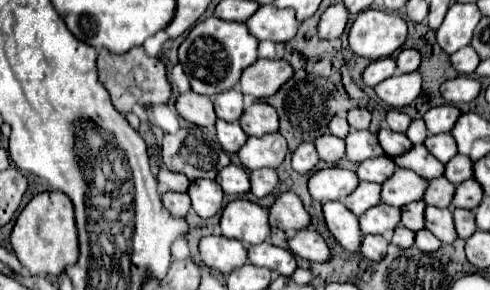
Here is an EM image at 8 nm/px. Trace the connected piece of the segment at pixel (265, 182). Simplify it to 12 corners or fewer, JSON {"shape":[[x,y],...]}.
{"shape":[[272,168],[250,172],[250,192],[254,196],[270,194],[278,184]]}

